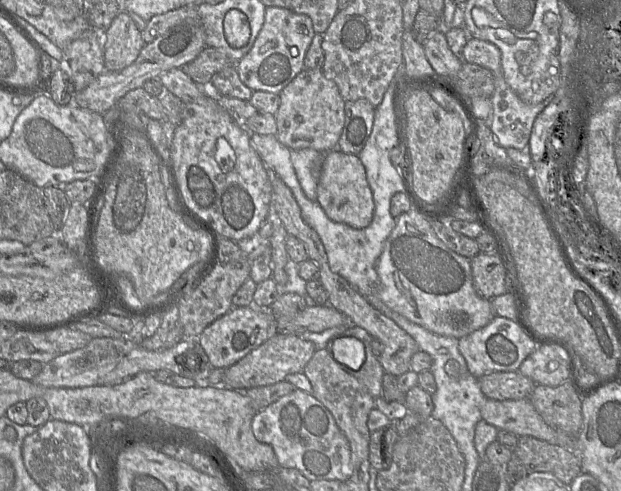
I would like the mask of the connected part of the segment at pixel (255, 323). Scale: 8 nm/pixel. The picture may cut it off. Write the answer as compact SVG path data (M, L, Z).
M250 306L232 307L204 329L198 342L214 368L228 368L263 344L275 332L279 331L276 330L274 315L256 311Z

